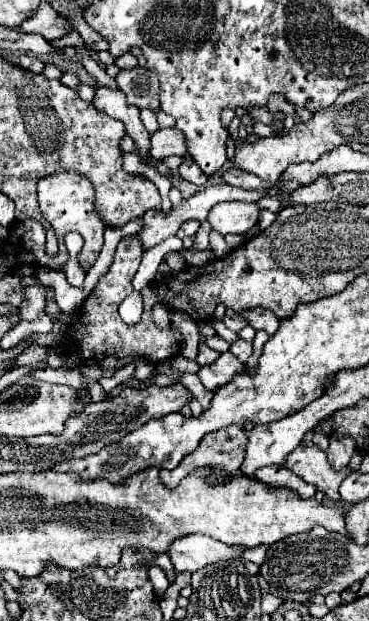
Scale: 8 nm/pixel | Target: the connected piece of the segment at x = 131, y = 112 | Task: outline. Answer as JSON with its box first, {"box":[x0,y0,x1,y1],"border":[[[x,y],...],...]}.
{"box":[94,86,150,158],"border":[[[96,86],[96,94],[94,94],[94,108],[102,114],[108,114],[110,118],[116,118],[120,122],[124,122],[126,126],[126,134],[136,142],[138,146],[138,154],[144,158],[146,154],[146,144],[150,134],[146,132],[144,124],[140,122],[140,110],[132,104],[128,104],[126,94],[122,90],[116,88],[108,88],[108,86]]]}

